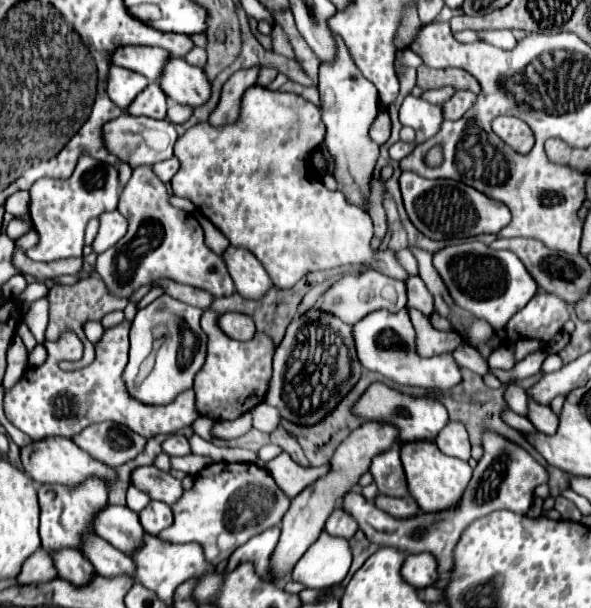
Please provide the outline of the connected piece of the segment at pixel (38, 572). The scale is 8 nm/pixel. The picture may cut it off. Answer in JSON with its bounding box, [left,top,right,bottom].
[16,549,58,585]

